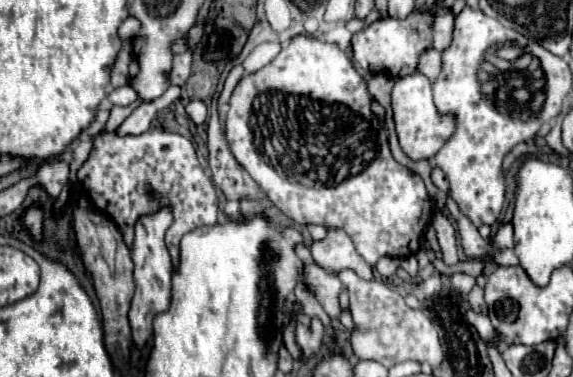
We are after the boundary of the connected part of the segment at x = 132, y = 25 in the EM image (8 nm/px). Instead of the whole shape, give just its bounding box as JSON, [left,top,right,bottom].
[119,17,139,39]

